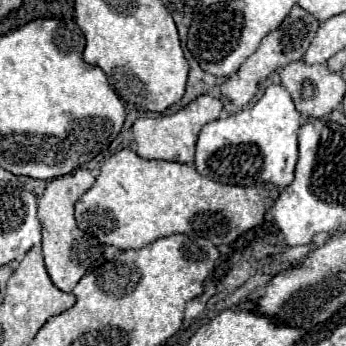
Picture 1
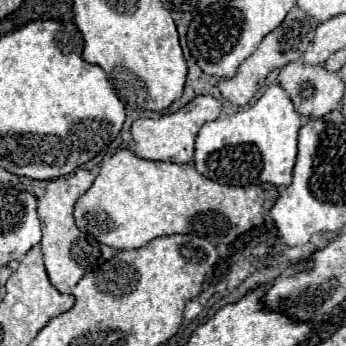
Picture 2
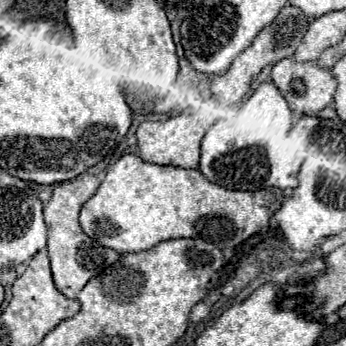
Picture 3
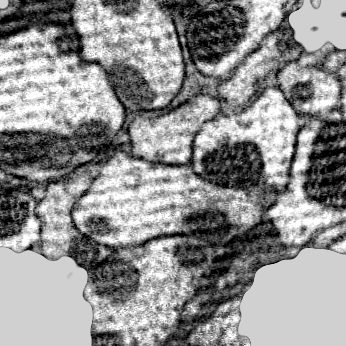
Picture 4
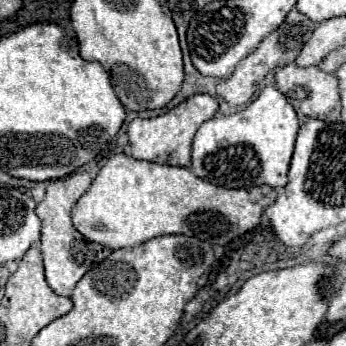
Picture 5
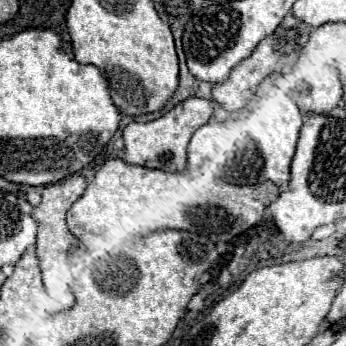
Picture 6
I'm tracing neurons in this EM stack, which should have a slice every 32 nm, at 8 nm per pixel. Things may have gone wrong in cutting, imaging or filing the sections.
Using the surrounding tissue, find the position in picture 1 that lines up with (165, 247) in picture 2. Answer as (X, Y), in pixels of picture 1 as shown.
(165, 247)

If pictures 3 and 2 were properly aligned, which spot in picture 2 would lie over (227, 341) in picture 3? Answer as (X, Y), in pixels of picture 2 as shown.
(221, 337)

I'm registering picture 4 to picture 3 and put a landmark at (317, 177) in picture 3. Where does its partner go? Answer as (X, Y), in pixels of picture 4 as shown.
(309, 176)

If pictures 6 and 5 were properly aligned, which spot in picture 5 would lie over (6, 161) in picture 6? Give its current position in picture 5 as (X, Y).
(10, 157)

